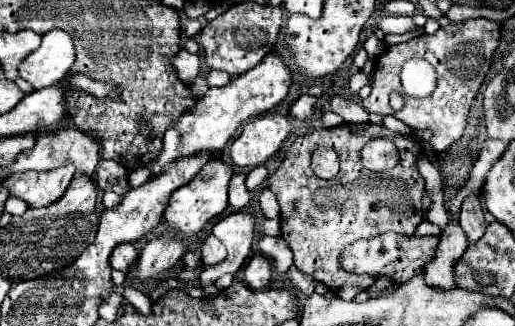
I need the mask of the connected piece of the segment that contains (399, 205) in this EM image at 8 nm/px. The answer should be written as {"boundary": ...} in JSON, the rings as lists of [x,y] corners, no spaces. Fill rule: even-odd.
{"boundary":[[[341,124],[337,128],[323,128],[297,136],[289,146],[281,166],[267,178],[267,188],[277,196],[281,206],[281,238],[295,256],[295,266],[329,286],[329,290],[343,298],[353,300],[361,290],[367,290],[375,280],[365,274],[349,274],[341,270],[339,254],[345,246],[375,238],[381,232],[399,232],[413,236],[421,218],[421,196],[425,192],[425,180],[417,172],[417,156],[423,146],[415,136],[403,136],[387,130],[387,138],[399,150],[399,162],[403,162],[403,184],[393,176],[373,174],[361,166],[361,148],[373,140],[385,136],[381,126],[373,124]],[[319,146],[329,146],[339,154],[341,170],[333,180],[321,180],[311,170],[311,152]]]}

